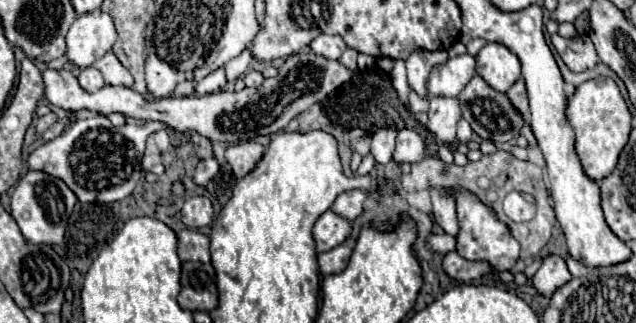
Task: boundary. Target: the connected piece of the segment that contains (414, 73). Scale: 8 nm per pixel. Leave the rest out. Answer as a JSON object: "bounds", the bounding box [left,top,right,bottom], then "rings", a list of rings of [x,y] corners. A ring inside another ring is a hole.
{"bounds":[406,49,448,97],"rings":[[[418,49],[406,59],[408,83],[420,97],[426,95],[426,81],[428,81],[430,69],[438,63],[444,63],[446,59],[448,59],[446,51],[426,51],[426,49]]]}

